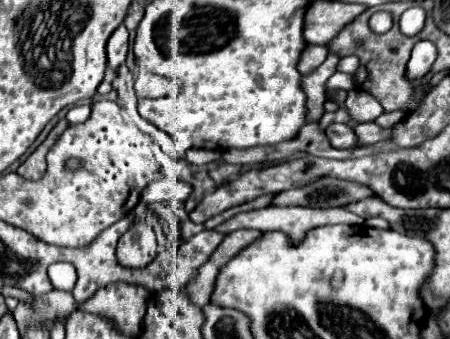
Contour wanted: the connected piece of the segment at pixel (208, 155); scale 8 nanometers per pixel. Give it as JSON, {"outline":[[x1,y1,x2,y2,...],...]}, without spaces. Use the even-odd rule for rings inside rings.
{"outline":[[190,149,186,153,186,159,194,165,206,165,206,163,212,163,216,159,220,159,220,153,216,151,204,151,204,149]]}

